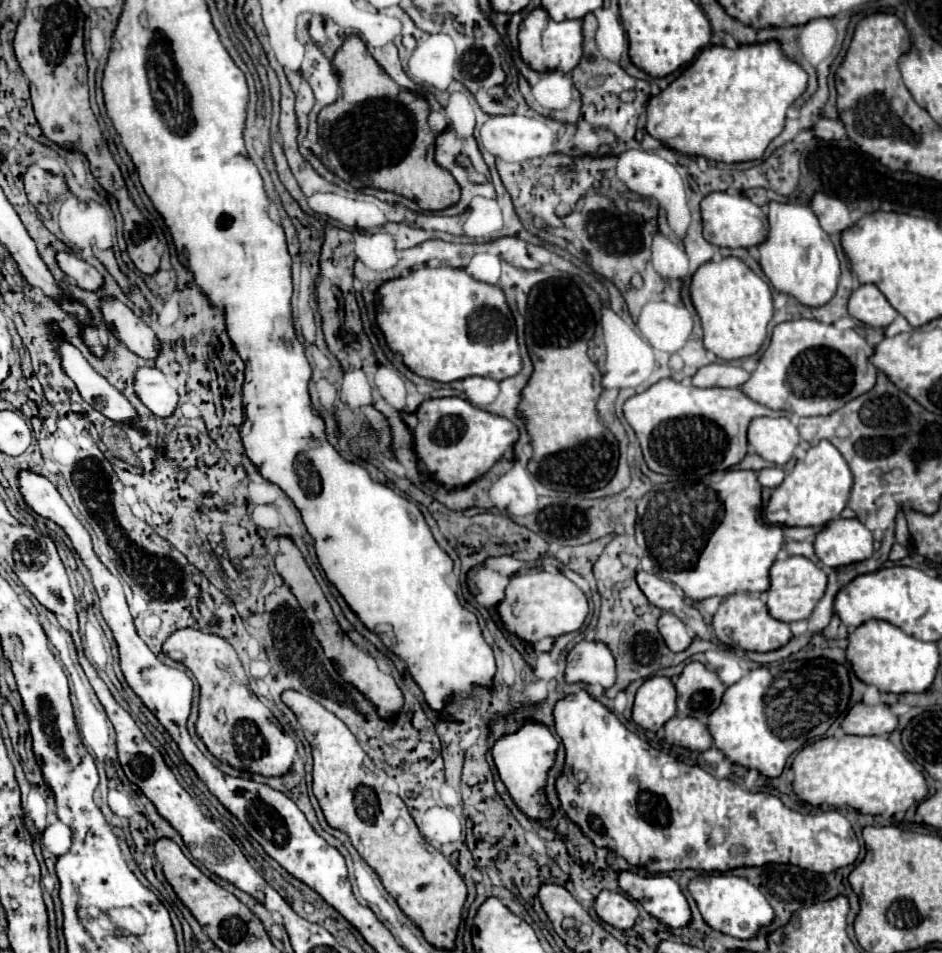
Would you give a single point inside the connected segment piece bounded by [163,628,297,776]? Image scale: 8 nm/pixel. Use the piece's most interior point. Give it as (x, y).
(236, 728)

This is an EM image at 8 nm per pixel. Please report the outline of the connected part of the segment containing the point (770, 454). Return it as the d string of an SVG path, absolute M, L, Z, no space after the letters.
M761 416L751 420L747 440L761 458L783 466L793 456L793 450L801 438L797 426L789 418Z

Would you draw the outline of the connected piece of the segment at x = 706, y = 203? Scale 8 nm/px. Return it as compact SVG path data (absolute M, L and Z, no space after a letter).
M727 192L707 194L701 200L701 216L703 216L703 236L705 236L705 240L715 244L715 246L721 246L721 248L757 246L765 240L767 230L769 230L765 212L741 194L727 194Z

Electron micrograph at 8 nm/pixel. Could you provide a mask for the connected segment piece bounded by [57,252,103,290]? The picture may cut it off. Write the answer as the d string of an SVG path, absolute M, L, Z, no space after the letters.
M57 252L57 264L69 278L77 282L77 286L85 290L99 290L103 284L103 278L99 276L99 272L71 252Z

